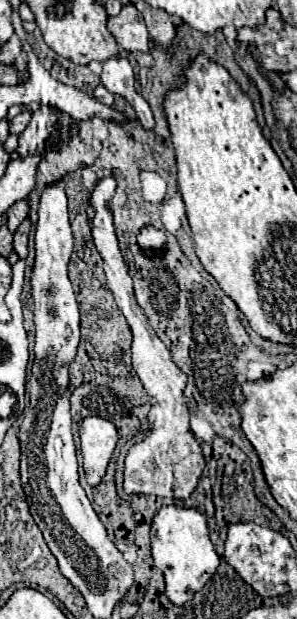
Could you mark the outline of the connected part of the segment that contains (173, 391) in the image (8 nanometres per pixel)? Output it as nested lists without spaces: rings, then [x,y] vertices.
[[[105,176],[99,180],[95,190],[91,192],[91,230],[93,230],[93,242],[103,258],[103,270],[107,274],[107,286],[115,296],[117,306],[121,308],[123,316],[129,322],[129,328],[133,332],[133,370],[137,372],[139,380],[143,382],[143,388],[151,396],[153,404],[149,410],[149,422],[151,430],[145,434],[145,438],[139,444],[133,444],[127,452],[125,458],[125,470],[123,470],[123,490],[125,494],[153,494],[153,496],[163,496],[163,498],[189,498],[189,494],[197,488],[203,468],[205,468],[205,458],[201,452],[199,442],[195,440],[191,428],[189,428],[189,408],[183,396],[187,378],[185,374],[175,366],[171,360],[171,352],[159,336],[155,336],[155,330],[151,328],[145,312],[137,304],[133,296],[133,282],[127,270],[127,264],[123,260],[123,254],[119,250],[119,240],[115,234],[115,224],[113,224],[113,212],[111,212],[111,198],[115,196],[117,182],[113,176]]]

